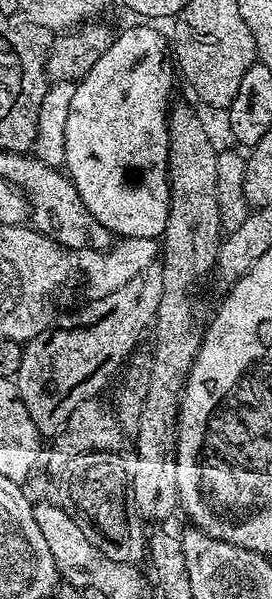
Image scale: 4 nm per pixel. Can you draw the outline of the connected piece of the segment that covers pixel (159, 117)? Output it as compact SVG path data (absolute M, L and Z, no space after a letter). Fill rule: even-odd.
M139 22L136 28L127 28L112 39L109 50L97 58L97 66L75 84L73 102L69 102L69 122L65 122L65 171L75 181L81 202L89 206L89 214L119 238L162 237L169 218L167 99L176 73L169 59L168 41L155 28L158 27Z

